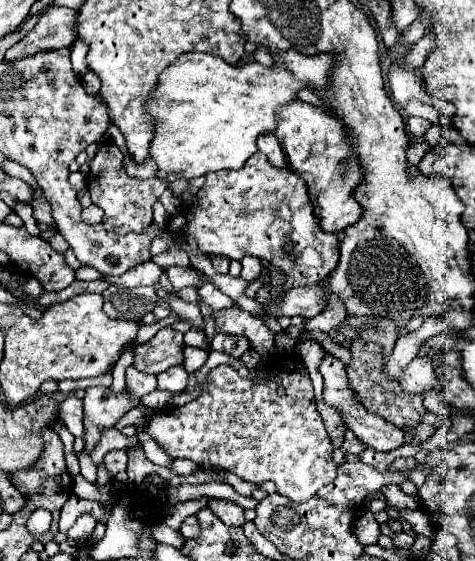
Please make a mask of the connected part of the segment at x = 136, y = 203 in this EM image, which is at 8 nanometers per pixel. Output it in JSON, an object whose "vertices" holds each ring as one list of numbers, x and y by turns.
{"vertices":[[106,140,94,160,90,162,88,172,88,190,92,196,92,202,104,210,104,226,110,232,126,234,126,232,142,232,146,226,152,224,152,204,162,196,166,190,164,180,138,180,126,174,122,164,122,152,118,146,114,146,110,140]]}

